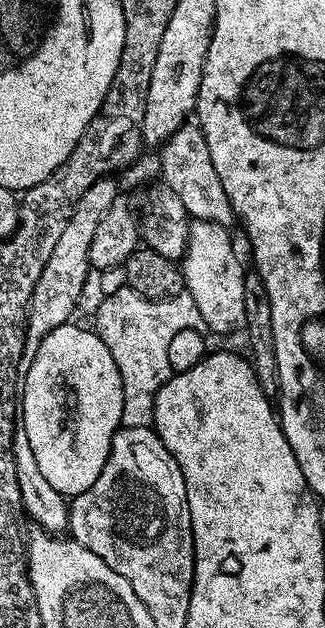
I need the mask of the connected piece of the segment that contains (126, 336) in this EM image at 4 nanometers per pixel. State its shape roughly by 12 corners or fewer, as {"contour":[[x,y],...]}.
{"contour":[[123,285],[93,330],[124,389],[122,427],[154,426],[168,345],[206,331],[188,293],[149,299]]}

